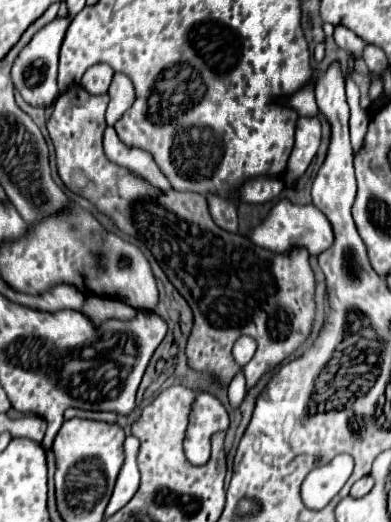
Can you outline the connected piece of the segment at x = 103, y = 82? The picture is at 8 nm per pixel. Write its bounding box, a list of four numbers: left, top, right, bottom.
[82,63,112,95]

